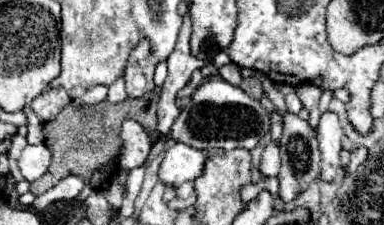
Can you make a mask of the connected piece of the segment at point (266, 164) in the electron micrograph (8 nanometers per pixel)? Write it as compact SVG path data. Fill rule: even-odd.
M269 141L263 149L263 155L261 155L261 163L259 163L259 171L261 171L261 177L267 179L267 177L275 177L278 175L281 167L281 157L279 157L279 145L275 141Z

